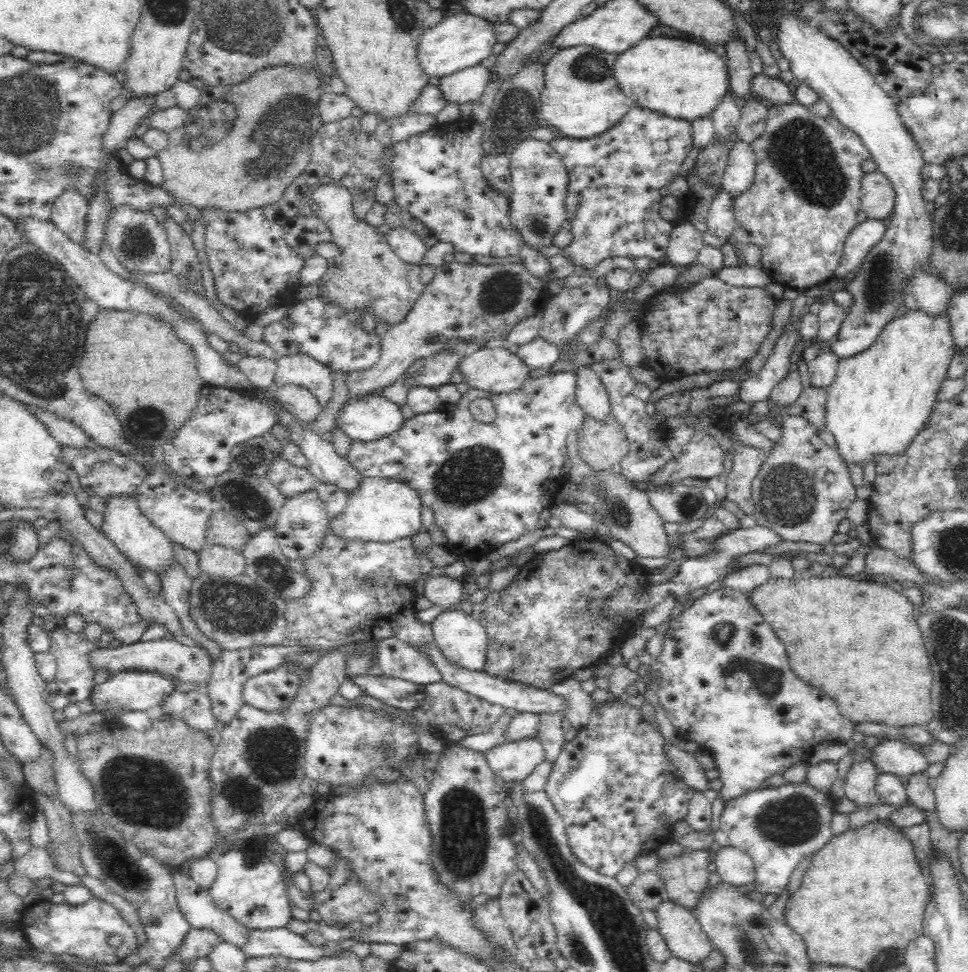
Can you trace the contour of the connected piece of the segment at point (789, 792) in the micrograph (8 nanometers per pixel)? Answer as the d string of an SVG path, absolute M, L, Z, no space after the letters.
M785 782L779 787L760 786L725 803L719 829L727 834L730 846L752 857L756 873L752 880L754 888L765 895L778 894L780 896L787 890L790 876L794 868L804 860L804 856L820 850L833 837L830 829L830 821L835 814L833 805L834 801L829 793L820 792L806 782L799 784Z

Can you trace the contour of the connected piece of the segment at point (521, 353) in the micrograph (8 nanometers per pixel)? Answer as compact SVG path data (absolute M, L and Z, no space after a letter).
M538 336L519 346L517 355L531 369L547 369L558 362L561 355L560 348L557 344Z

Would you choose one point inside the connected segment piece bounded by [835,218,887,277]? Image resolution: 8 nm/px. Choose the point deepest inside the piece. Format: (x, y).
(867, 234)

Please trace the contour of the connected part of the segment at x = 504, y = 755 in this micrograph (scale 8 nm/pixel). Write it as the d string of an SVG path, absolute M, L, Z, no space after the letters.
M536 736L495 745L484 753L490 769L505 782L528 778L536 766L546 761L544 747Z

